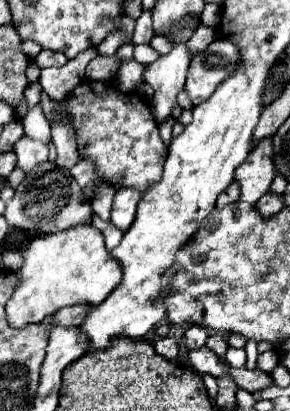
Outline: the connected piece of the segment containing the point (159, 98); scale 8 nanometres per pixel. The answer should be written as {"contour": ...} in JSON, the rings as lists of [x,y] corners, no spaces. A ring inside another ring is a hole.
{"contour":[[[173,42],[169,54],[159,56],[153,64],[147,66],[145,82],[153,86],[155,94],[151,100],[151,110],[157,122],[163,122],[171,116],[171,108],[175,106],[175,98],[183,88],[183,80],[187,78],[189,68],[189,48],[185,42]]]}

